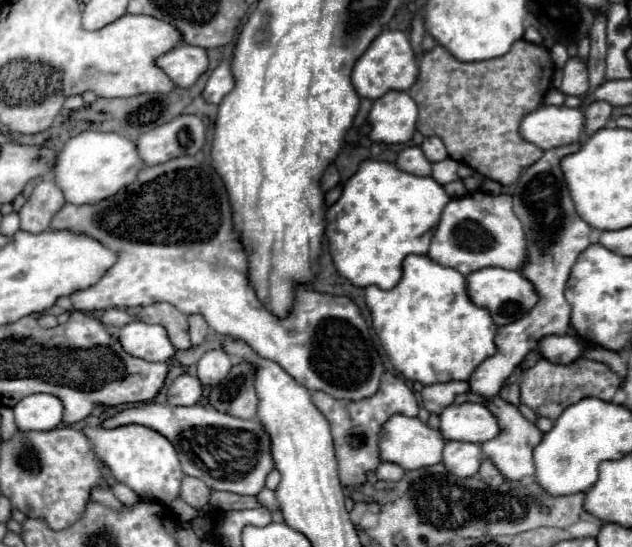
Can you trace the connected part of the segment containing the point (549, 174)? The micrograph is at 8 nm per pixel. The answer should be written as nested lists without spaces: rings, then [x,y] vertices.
[[[556,147],[544,151],[540,161],[530,165],[520,175],[520,181],[514,189],[516,191],[514,197],[522,201],[514,201],[512,207],[516,217],[522,221],[522,227],[526,229],[526,249],[528,249],[526,265],[522,265],[520,273],[534,285],[534,291],[538,293],[538,305],[534,305],[534,309],[526,313],[526,317],[512,321],[510,325],[498,327],[494,337],[496,343],[494,357],[486,359],[474,371],[474,377],[470,377],[468,381],[470,391],[484,397],[486,401],[494,399],[500,393],[508,375],[524,359],[524,355],[536,347],[534,345],[536,341],[540,341],[546,335],[566,335],[570,327],[570,305],[564,299],[564,289],[576,257],[590,245],[592,231],[590,225],[582,221],[580,215],[576,213],[564,175],[560,171],[560,159],[570,153],[572,153],[570,147]]]

